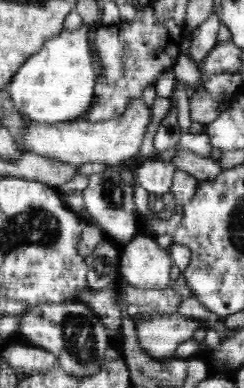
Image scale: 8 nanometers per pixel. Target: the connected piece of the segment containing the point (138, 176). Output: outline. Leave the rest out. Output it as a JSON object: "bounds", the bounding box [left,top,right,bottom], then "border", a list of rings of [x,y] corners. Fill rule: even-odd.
{"bounds":[133,159,175,195],"border":[[[159,159],[140,161],[133,171],[133,185],[141,186],[148,193],[164,195],[169,192],[172,176],[175,173],[173,162],[165,162]]]}

